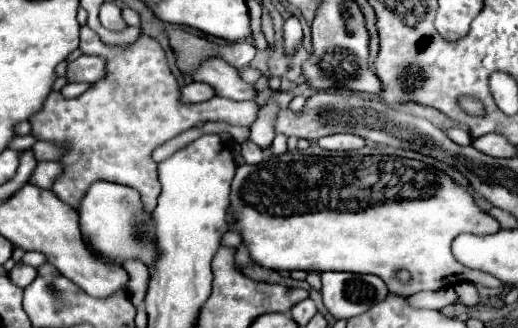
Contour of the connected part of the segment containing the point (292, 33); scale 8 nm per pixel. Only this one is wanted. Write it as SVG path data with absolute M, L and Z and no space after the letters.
M291 16L289 20L285 20L283 24L283 40L285 40L285 54L293 56L303 40L303 32L301 32L301 24L295 16Z

